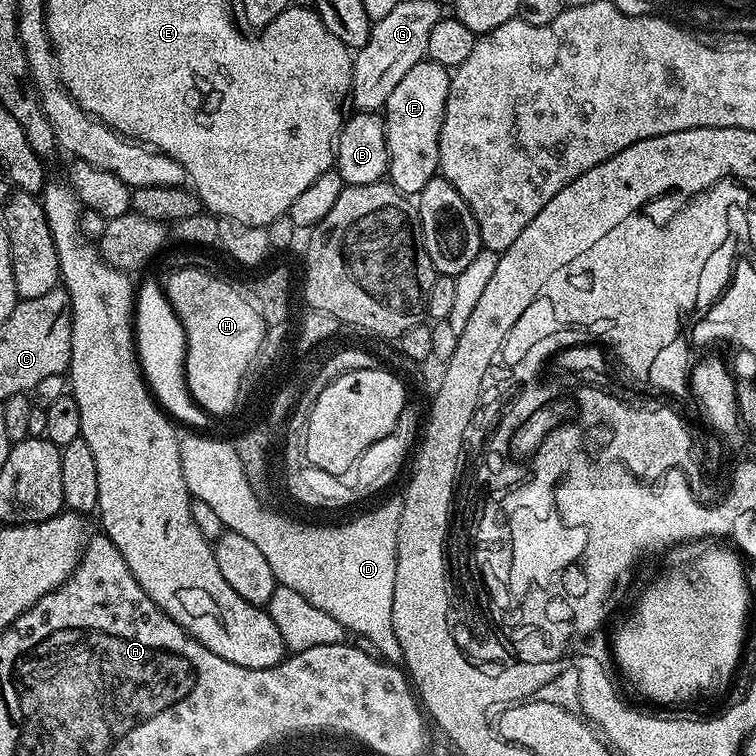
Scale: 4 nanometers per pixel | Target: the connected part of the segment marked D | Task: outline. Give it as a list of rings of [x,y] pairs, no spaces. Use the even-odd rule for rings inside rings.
[[[190,434],[180,441],[180,457],[182,458],[182,474],[186,478],[186,486],[193,497],[206,502],[222,518],[225,529],[234,534],[242,534],[242,538],[250,538],[258,550],[270,564],[276,576],[277,585],[298,590],[306,602],[318,606],[318,610],[326,610],[330,618],[338,618],[342,626],[353,637],[365,636],[374,642],[376,652],[389,664],[399,665],[402,661],[402,646],[398,646],[398,634],[394,634],[394,574],[396,573],[396,547],[398,546],[398,530],[404,509],[403,499],[396,498],[341,528],[319,528],[316,524],[299,524],[296,520],[287,520],[276,512],[264,508],[265,501],[254,494],[250,482],[246,478],[246,470],[242,470],[242,462],[238,462],[235,443],[215,440],[206,434]]]

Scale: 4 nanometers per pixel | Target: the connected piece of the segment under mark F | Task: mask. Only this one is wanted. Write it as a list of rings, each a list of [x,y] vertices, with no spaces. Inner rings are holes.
[[[422,59],[410,67],[402,82],[391,91],[382,109],[388,143],[387,179],[404,193],[415,197],[438,174],[440,166],[440,131],[446,110],[446,98],[452,81],[449,69],[430,59]]]

